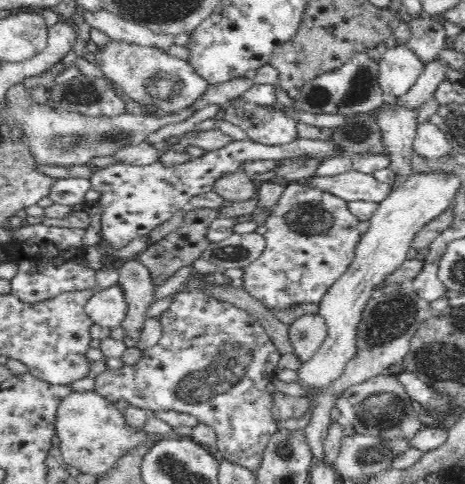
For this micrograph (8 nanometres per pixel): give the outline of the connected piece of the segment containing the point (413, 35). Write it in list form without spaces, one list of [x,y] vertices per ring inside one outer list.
[[[419,16],[408,22],[410,38],[405,47],[411,49],[421,62],[426,65],[438,58],[439,52],[445,47],[445,29],[434,18]]]

